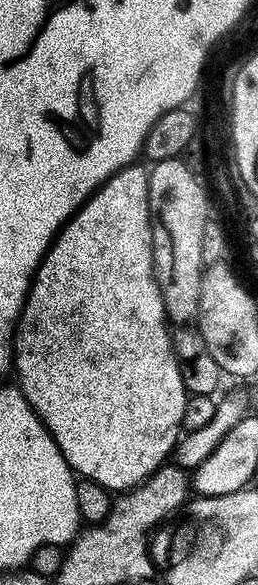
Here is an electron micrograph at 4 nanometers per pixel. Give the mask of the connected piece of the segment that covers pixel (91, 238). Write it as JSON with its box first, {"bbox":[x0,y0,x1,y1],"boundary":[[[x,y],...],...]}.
{"bbox":[16,162,188,494],"boundary":[[[135,162],[126,168],[121,168],[116,174],[112,174],[112,178],[108,178],[103,182],[93,194],[89,196],[86,203],[74,213],[66,222],[66,227],[61,229],[57,240],[50,245],[49,253],[31,287],[29,297],[26,301],[25,309],[22,313],[20,327],[16,333],[16,372],[18,368],[18,380],[16,379],[17,387],[21,388],[22,393],[28,398],[28,402],[34,408],[34,413],[42,419],[42,424],[52,434],[52,438],[56,442],[56,446],[60,446],[60,450],[64,454],[64,458],[70,467],[74,469],[75,473],[83,480],[91,480],[100,486],[110,489],[111,493],[121,494],[128,488],[134,488],[137,484],[148,479],[157,468],[161,468],[163,464],[167,463],[168,457],[173,453],[174,446],[178,442],[180,433],[183,431],[182,419],[184,418],[184,406],[188,399],[186,391],[186,381],[184,379],[184,368],[180,363],[179,353],[176,351],[176,340],[172,335],[170,336],[170,328],[172,329],[171,321],[166,314],[166,298],[164,295],[163,285],[158,285],[158,276],[154,273],[154,228],[152,217],[150,214],[150,195],[148,194],[148,186],[150,185],[150,173],[144,167],[141,168],[141,163]]]}

